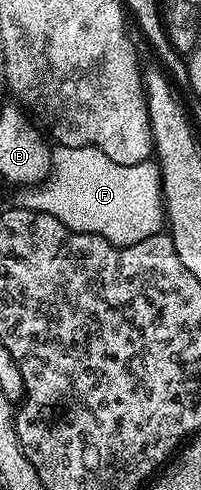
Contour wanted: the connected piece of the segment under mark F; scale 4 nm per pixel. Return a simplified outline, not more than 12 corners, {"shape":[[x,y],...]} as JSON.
{"shape":[[57,146],[19,206],[116,247],[166,227],[159,166]]}

